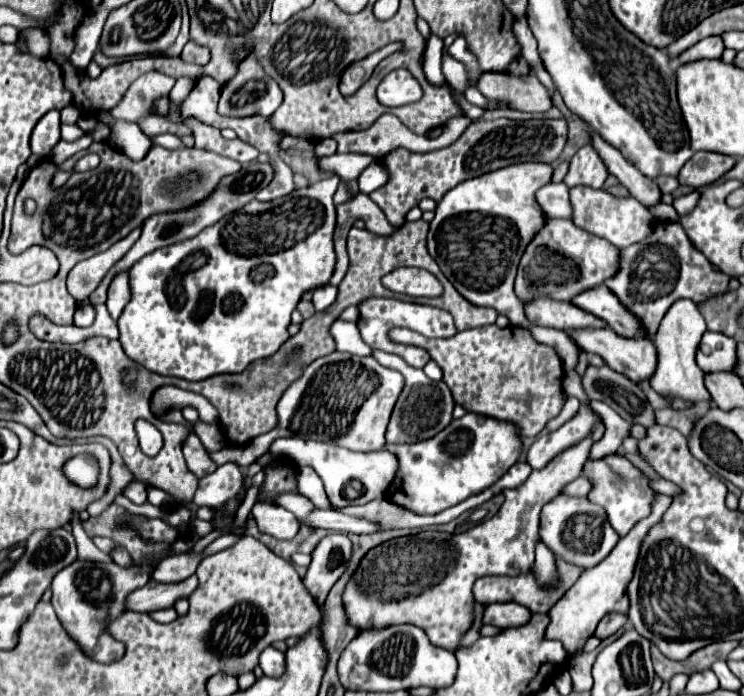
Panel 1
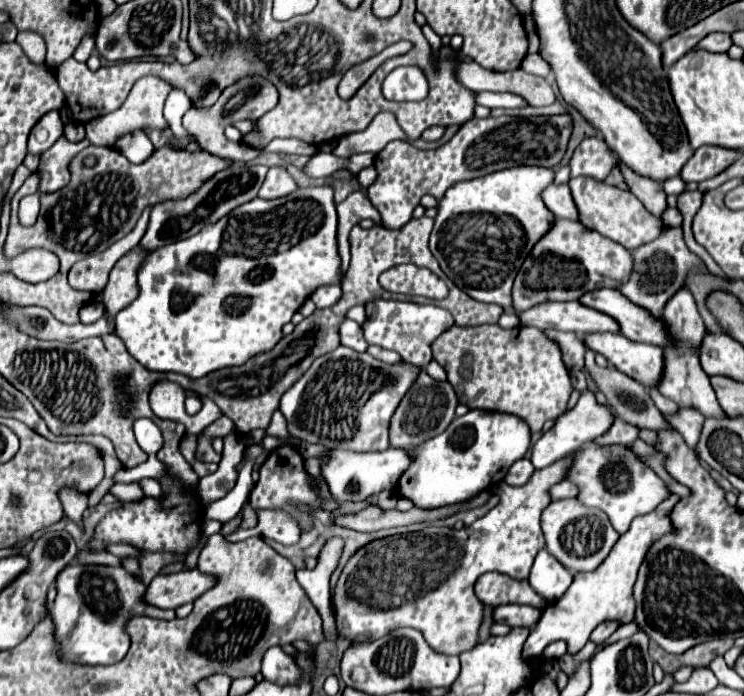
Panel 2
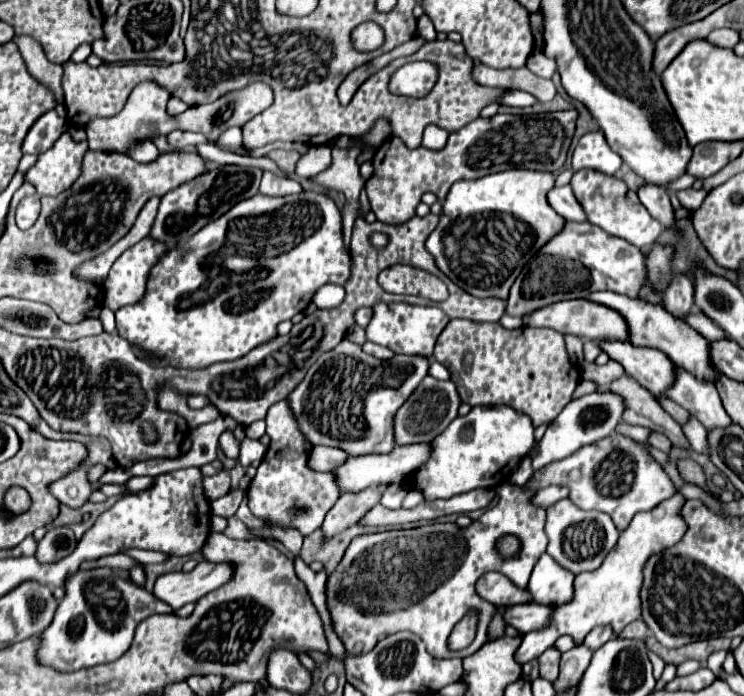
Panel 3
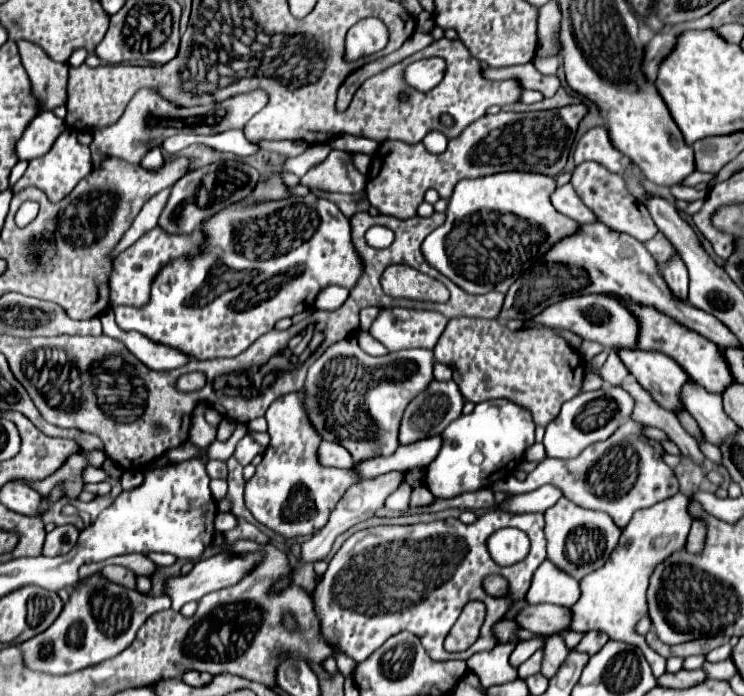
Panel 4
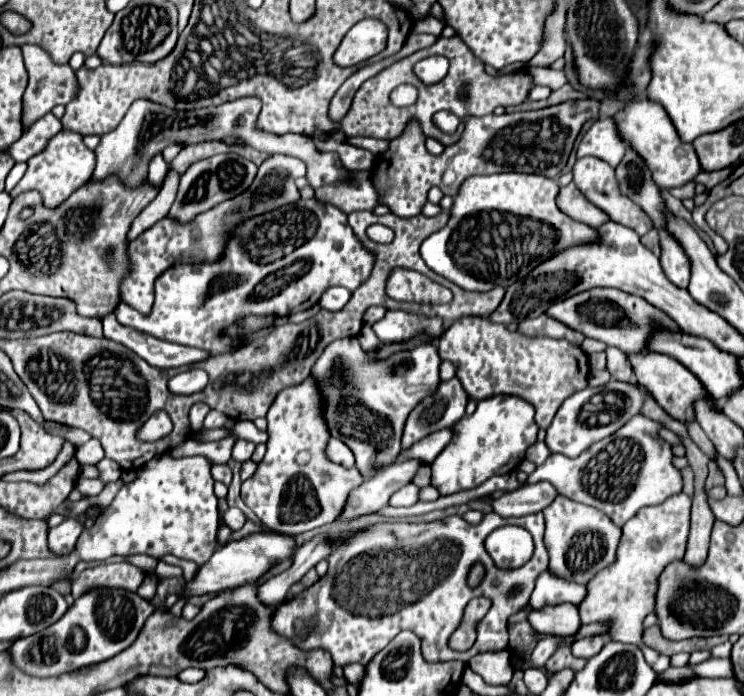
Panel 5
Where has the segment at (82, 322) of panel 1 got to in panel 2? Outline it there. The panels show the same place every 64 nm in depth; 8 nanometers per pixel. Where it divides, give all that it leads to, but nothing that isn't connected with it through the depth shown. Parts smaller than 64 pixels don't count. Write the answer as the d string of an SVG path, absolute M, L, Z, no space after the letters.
M92 300L92 302L88 302L88 304L86 304L86 306L80 310L80 322L90 324L90 322L94 322L94 320L102 318L102 316L104 316L104 312L106 312L104 304L102 304L102 302Z

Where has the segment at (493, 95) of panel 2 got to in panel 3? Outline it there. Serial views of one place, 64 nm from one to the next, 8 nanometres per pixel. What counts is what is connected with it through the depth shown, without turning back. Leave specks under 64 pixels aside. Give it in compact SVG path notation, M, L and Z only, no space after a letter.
M510 90L500 104L506 104L506 106L532 106L532 104L536 104L536 102L538 102L538 100L536 100L532 94L528 94L528 92Z

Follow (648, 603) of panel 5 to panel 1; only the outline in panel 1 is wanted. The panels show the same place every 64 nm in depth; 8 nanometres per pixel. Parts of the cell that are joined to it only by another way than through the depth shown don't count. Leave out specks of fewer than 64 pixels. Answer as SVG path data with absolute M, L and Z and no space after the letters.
M658 496L656 504L652 504L652 514L646 516L644 520L640 520L624 538L620 538L616 548L608 554L608 558L604 558L598 566L584 570L580 574L576 584L572 588L568 588L568 592L562 596L562 600L550 608L550 612L548 612L550 622L544 632L544 640L560 640L564 644L566 652L570 654L570 658L574 658L576 654L582 652L582 646L594 634L594 630L596 630L598 622L604 618L604 614L608 614L608 612L628 614L626 588L628 588L628 580L632 580L632 572L634 572L636 560L640 556L640 544L644 542L644 536L648 536L650 528L662 520L662 516L670 504L672 504L672 496Z

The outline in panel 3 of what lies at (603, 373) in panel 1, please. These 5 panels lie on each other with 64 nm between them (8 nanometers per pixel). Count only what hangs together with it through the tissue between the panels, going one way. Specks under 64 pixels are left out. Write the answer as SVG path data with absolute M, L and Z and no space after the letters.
M624 374L622 378L614 380L610 384L610 390L624 396L626 400L626 412L624 412L624 422L636 424L636 426L646 426L654 432L662 432L664 436L670 438L670 442L676 448L686 448L690 450L690 442L682 430L682 426L668 416L658 404L658 400L642 388L632 376Z

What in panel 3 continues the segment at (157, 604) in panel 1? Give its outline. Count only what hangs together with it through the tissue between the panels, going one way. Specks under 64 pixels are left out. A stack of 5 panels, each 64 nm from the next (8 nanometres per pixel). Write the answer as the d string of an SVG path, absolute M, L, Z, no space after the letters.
M198 562L192 572L172 572L156 580L154 596L168 602L172 610L188 602L200 600L204 594L228 584L234 578L234 564L228 562Z

